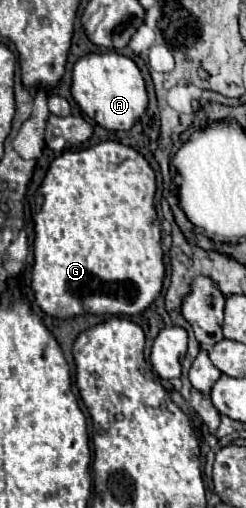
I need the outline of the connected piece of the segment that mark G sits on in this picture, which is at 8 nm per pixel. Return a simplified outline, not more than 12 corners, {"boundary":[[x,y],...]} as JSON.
{"boundary":[[64,150],[34,212],[56,318],[132,316],[164,252],[148,160]]}

